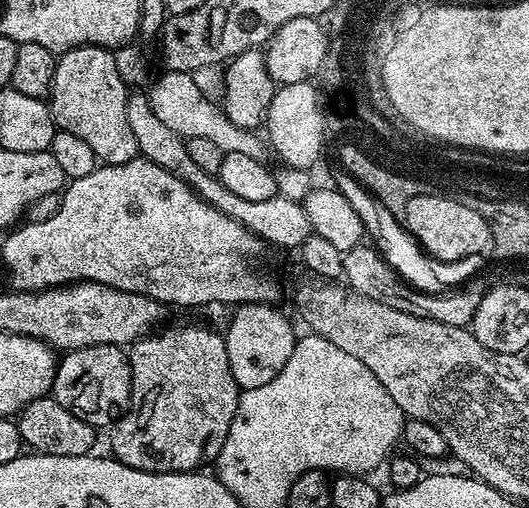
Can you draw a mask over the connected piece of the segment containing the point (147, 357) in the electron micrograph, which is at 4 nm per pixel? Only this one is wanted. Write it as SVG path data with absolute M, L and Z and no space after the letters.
M176 324L173 328L161 327L147 336L140 337L130 348L132 362L132 403L128 405L121 420L116 421L110 429L112 435L111 455L120 463L137 468L143 472L195 472L203 469L204 463L215 461L216 456L222 450L226 442L226 434L230 434L230 422L234 422L234 414L238 410L241 389L234 382L234 376L230 370L230 358L226 354L223 335L212 328L203 328L200 324Z

